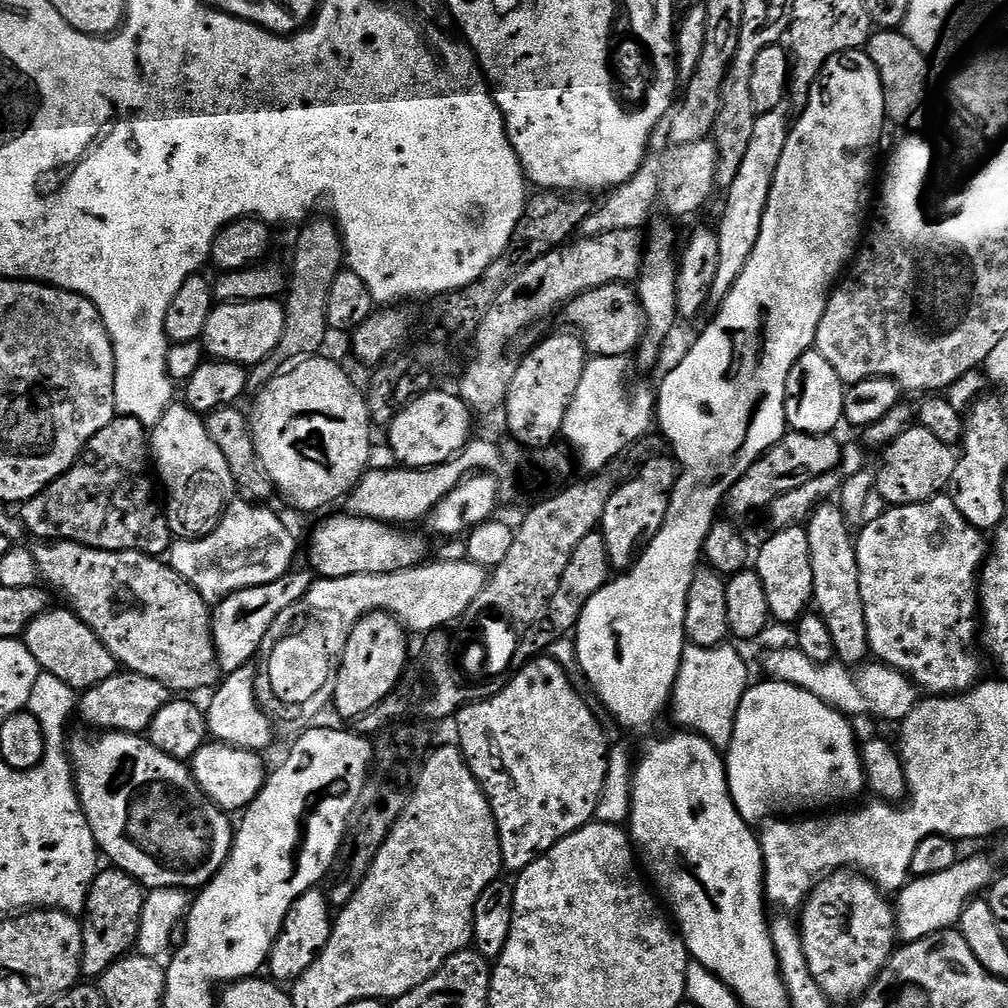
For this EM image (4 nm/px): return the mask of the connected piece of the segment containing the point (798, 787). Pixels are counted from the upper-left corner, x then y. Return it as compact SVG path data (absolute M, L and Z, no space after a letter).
M771 678L765 679L765 681L765 684L753 683L748 691L744 693L742 702L738 706L732 741L726 750L728 789L732 795L734 806L740 811L742 818L749 822L757 822L756 820L764 822L769 818L775 817L777 814L812 814L817 810L831 809L828 807L830 807L831 804L838 803L839 800L852 800L860 791L863 793L866 788L864 763L860 757L861 745L858 743L858 740L856 744L856 732L852 729L853 721L845 716L843 712L839 712L838 709L830 707L829 704L824 704L822 698L818 698L798 686Z

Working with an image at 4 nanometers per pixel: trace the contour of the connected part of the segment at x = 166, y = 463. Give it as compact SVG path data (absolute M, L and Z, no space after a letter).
M173 402L162 414L162 418L156 423L150 432L150 456L154 461L154 472L159 483L165 484L162 492L168 495L166 499L166 515L168 525L173 537L177 540L197 540L206 534L213 532L218 526L220 517L224 515L226 499L224 500L224 488L233 487L230 466L226 466L226 454L218 450L214 438L210 438L205 417L201 413L188 407L184 402Z

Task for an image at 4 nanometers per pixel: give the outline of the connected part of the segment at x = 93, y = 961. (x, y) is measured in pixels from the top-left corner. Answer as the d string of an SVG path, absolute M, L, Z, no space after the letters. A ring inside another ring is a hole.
M108 866L97 871L88 891L82 913L82 958L80 971L85 977L98 978L114 962L129 955L136 948L146 889L121 868Z

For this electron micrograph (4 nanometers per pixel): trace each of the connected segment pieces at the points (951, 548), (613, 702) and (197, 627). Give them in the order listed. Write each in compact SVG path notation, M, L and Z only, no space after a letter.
M948 494L934 496L921 504L892 506L884 511L888 512L872 516L855 537L858 586L862 590L862 610L866 610L871 655L879 663L905 672L923 691L924 688L928 691L925 693L963 694L981 679L976 648L978 577L986 560L985 533L962 518Z
M855 48L831 56L822 66L820 75L816 77L816 83L813 84L812 92L808 95L803 108L804 113L801 114L800 121L797 124L795 121L791 125L786 150L782 150L782 162L778 162L778 170L774 174L774 186L770 190L770 202L766 206L766 214L762 218L762 234L758 234L758 242L754 246L754 254L750 258L750 262L746 262L742 274L736 279L734 286L719 305L721 308L720 313L716 316L716 321L693 342L692 349L665 374L664 381L660 384L660 392L658 388L655 393L654 420L658 428L660 424L661 434L672 443L670 452L678 465L676 485L672 491L668 513L662 522L662 530L658 530L658 534L650 542L648 549L636 559L636 564L632 568L615 578L609 579L604 588L598 590L598 594L594 594L594 598L590 598L590 602L586 602L580 620L574 629L576 660L580 663L580 668L584 671L589 686L596 691L597 698L608 707L609 714L624 728L648 728L663 712L665 715L666 709L669 707L672 699L672 687L676 685L676 675L680 669L682 654L686 647L684 638L686 598L690 590L690 582L694 578L697 568L701 567L706 538L710 534L712 525L718 519L716 511L719 510L723 500L725 503L726 497L731 493L732 487L740 481L742 474L746 474L746 470L750 470L752 463L759 456L768 453L786 435L784 418L786 378L790 374L794 362L798 362L798 358L802 358L802 354L815 345L818 322L822 322L822 314L828 305L828 298L832 295L832 289L841 279L842 273L840 271L843 268L845 271L846 265L855 257L858 245L862 240L860 223L864 220L864 203L868 200L868 179L872 176L872 147L880 140L880 127L886 124L884 87L874 62L870 62L867 51Z
M69 540L40 542L31 551L38 562L41 581L53 593L64 595L63 603L98 634L102 646L114 654L117 665L162 682L172 694L192 694L188 692L196 692L199 688L212 690L219 685L222 669L212 637L213 609L171 564L145 552L107 552Z

